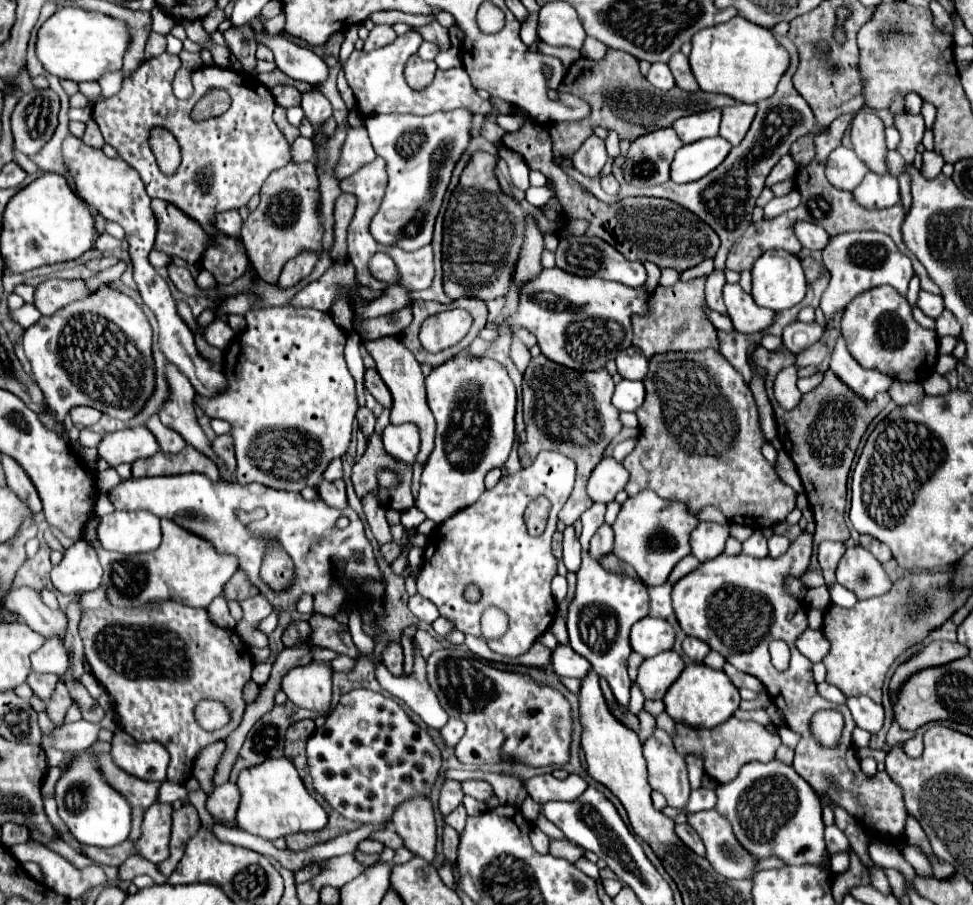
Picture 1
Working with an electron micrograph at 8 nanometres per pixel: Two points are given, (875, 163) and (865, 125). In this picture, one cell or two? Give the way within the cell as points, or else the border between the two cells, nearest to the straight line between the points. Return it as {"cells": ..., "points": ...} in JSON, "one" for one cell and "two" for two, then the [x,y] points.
{"cells":"one","points":[[867,144]]}

